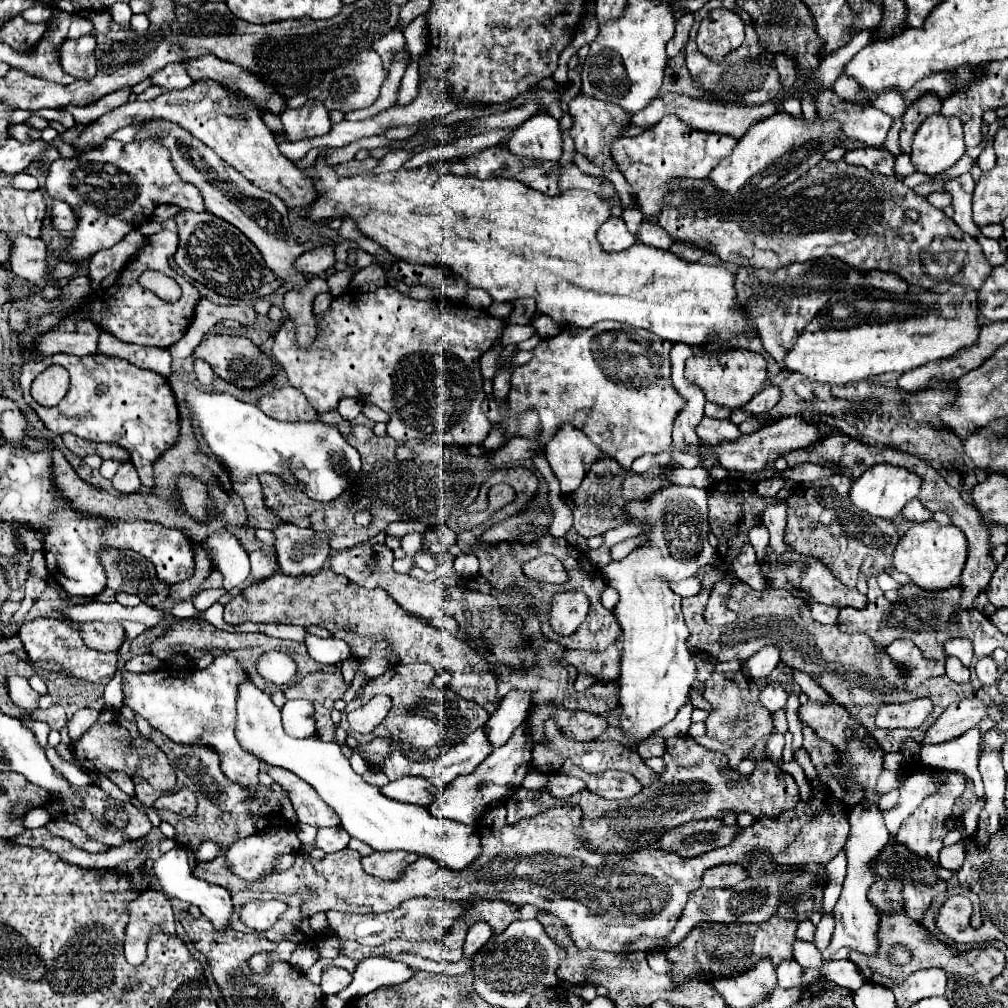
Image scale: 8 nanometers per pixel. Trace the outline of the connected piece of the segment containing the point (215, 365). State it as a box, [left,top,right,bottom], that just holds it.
[193,336,277,388]

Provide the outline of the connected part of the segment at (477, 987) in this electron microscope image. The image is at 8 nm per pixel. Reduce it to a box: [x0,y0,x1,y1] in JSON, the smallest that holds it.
[471,920,567,1004]

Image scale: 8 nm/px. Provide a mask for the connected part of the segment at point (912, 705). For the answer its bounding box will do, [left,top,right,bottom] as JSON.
[875,698,933,728]

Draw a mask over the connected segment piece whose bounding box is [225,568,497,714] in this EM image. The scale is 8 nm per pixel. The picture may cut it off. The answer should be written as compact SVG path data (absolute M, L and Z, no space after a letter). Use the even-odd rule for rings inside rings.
M321 568L315 576L291 578L275 572L271 578L247 586L241 594L225 604L225 622L231 626L243 622L263 622L263 624L301 624L303 628L321 626L327 630L343 628L341 639L351 648L353 658L363 660L371 656L371 648L377 636L383 636L392 647L389 663L393 665L429 662L437 672L443 668L453 672L449 688L463 696L465 700L481 704L489 714L497 706L497 680L485 654L473 650L467 642L457 640L451 632L439 630L415 616L409 616L383 588L361 588L351 584L345 576L335 576L329 568Z

